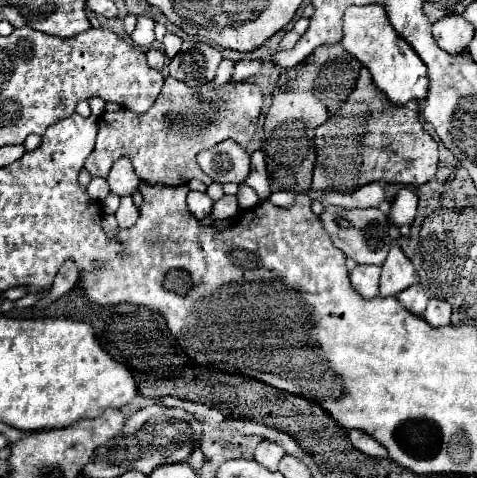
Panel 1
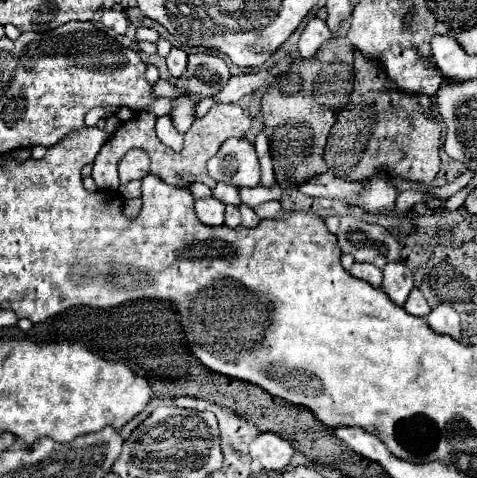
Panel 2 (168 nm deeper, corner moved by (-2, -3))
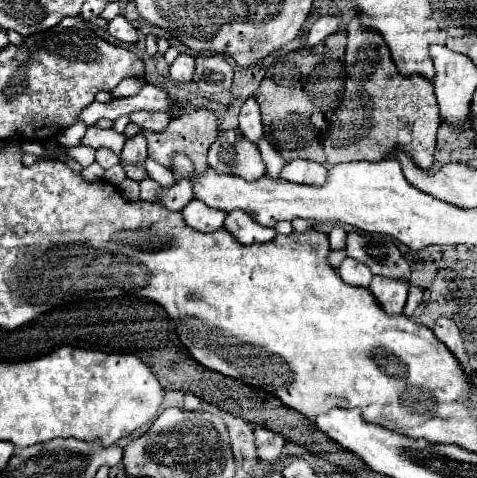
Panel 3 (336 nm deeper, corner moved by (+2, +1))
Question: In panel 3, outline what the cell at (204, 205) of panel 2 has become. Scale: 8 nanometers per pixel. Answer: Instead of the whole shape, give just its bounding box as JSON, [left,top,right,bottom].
[182,199,226,233]

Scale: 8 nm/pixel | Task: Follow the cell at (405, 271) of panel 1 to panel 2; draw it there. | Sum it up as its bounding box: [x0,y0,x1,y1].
[382,263,414,305]

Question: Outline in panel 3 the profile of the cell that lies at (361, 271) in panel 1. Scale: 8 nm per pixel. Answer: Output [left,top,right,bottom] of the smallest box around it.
[338,257,372,287]

